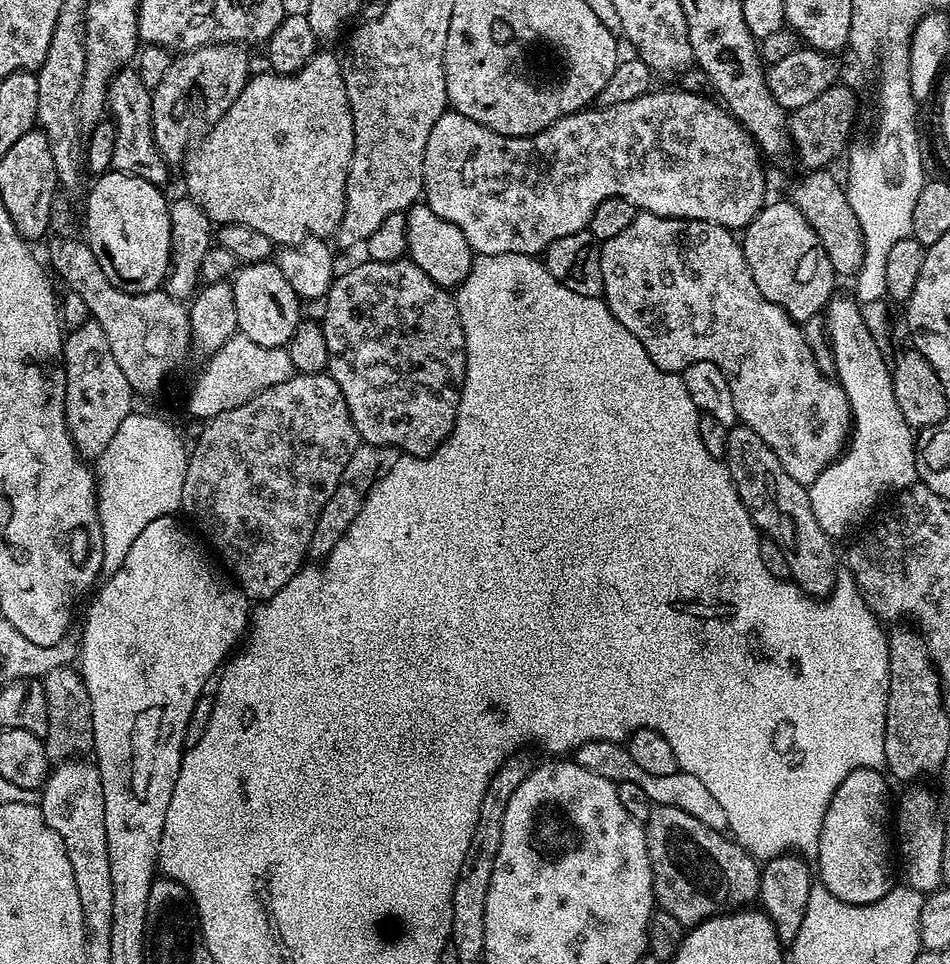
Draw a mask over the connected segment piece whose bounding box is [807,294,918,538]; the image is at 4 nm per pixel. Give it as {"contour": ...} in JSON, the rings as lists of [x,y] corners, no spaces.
{"contour":[[[833,295],[828,301],[827,340],[835,355],[834,379],[850,402],[852,430],[842,458],[833,460],[812,484],[807,485],[814,518],[818,518],[818,526],[833,538],[846,535],[859,520],[866,519],[887,492],[895,494],[918,480],[918,440],[906,418],[902,418],[902,410],[898,410],[889,361],[884,361],[884,350],[870,334],[861,305],[851,295],[840,295]]]}

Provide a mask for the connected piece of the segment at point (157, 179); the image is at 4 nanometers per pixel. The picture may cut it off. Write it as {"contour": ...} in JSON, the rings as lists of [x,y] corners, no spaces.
{"contour":[[[125,66],[112,76],[112,81],[108,84],[106,108],[110,113],[112,124],[116,128],[112,168],[122,174],[130,174],[134,178],[142,178],[151,184],[164,186],[168,180],[170,166],[162,158],[162,154],[154,142],[152,93],[142,82],[139,71],[135,67]]]}

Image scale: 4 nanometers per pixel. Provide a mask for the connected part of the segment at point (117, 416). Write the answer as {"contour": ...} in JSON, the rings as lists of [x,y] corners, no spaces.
{"contour":[[[88,318],[84,325],[71,329],[64,341],[62,363],[66,374],[66,426],[77,452],[85,461],[95,461],[106,450],[110,438],[118,431],[122,418],[134,410],[134,393],[126,374],[122,374],[114,354],[110,354],[110,342],[106,330],[98,322]]]}

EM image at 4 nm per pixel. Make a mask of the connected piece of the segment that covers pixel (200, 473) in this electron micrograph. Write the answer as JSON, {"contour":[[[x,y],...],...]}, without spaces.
{"contour":[[[327,371],[314,374],[301,372],[293,374],[286,382],[278,382],[278,386],[270,386],[266,390],[254,394],[254,398],[250,398],[250,402],[242,402],[242,406],[234,406],[234,410],[226,410],[222,414],[212,417],[201,428],[204,429],[201,430],[196,445],[193,443],[188,453],[188,465],[182,482],[180,506],[183,515],[188,515],[204,531],[205,538],[216,547],[217,554],[228,563],[235,583],[249,601],[269,600],[274,594],[278,594],[278,590],[282,590],[282,586],[286,586],[286,582],[290,582],[290,578],[294,578],[296,573],[305,567],[307,560],[304,559],[309,559],[310,556],[318,514],[322,514],[322,506],[326,506],[326,502],[330,502],[330,494],[334,494],[334,490],[342,478],[342,470],[346,470],[346,462],[350,462],[354,450],[359,448],[362,443],[359,434],[356,433],[354,422],[350,418],[346,398],[342,398],[342,390],[338,390],[338,382],[334,382],[334,378],[329,376]]]}

